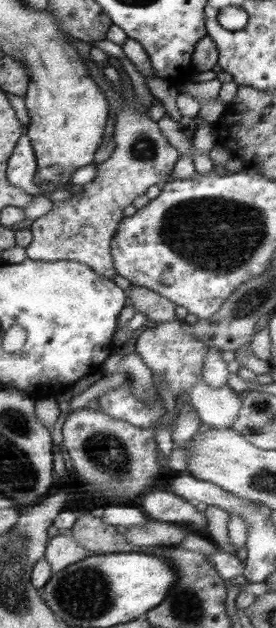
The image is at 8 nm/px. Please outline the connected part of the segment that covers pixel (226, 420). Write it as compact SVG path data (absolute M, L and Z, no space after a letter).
M203 378L193 385L187 399L198 410L202 423L216 429L232 428L243 406L243 399L230 386L212 389Z

